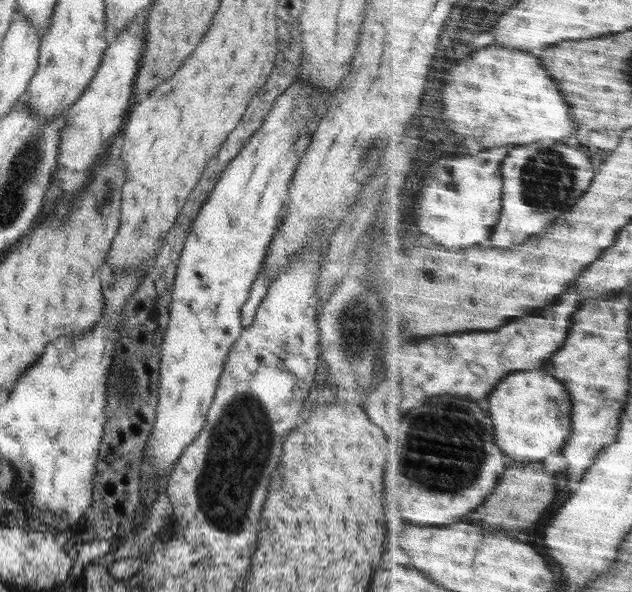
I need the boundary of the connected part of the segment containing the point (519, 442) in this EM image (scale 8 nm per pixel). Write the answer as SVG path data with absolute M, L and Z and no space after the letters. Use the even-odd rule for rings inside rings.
M544 369L517 371L505 377L492 393L490 415L494 420L494 428L498 431L498 445L502 447L502 451L506 451L506 455L510 455L510 463L540 462L548 455L560 454L574 433L573 399L570 390L561 379Z

